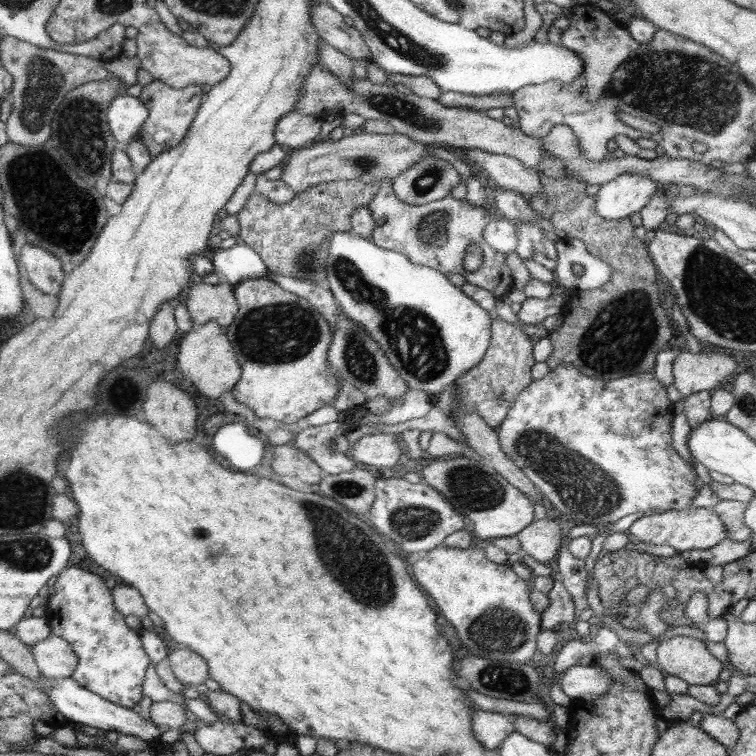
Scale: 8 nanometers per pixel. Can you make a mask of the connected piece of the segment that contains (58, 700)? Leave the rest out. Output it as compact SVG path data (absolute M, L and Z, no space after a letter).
M40 675L38 679L38 686L43 691L43 694L48 696L48 700L54 704L56 711L63 714L72 724L84 724L93 729L100 729L104 732L118 731L124 735L132 735L144 741L152 742L159 740L162 735L154 723L144 721L139 713L132 709L117 705L102 698L98 693L93 693L91 690L85 689L78 684L74 677L68 678L54 678Z

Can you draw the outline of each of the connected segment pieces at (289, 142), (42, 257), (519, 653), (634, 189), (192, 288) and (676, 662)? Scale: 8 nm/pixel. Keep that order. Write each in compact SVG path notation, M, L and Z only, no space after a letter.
M288 112L276 122L274 139L287 151L305 147L319 136L323 120L298 112Z
M29 243L22 248L20 254L20 268L28 274L32 286L43 298L49 294L58 296L66 275L60 259L48 250Z
M443 545L426 551L422 560L418 560L412 566L412 574L419 587L434 598L442 616L456 628L460 642L472 652L472 655L485 660L539 664L536 636L541 631L541 613L535 610L529 600L528 590L532 586L532 581L523 581L506 564L490 561L484 554L484 549L458 549Z
M620 174L600 186L600 191L594 197L594 209L602 218L620 220L640 212L660 188L661 185L648 176Z
M191 282L185 295L183 304L196 325L214 321L226 330L238 313L238 300L234 296L234 285L230 283Z
M680 637L661 641L657 667L664 673L685 680L689 685L715 684L722 666L696 637Z

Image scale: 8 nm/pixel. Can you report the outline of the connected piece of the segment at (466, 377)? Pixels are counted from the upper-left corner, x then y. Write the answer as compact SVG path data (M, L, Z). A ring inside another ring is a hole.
M499 317L492 319L491 330L490 345L482 361L474 368L462 373L455 383L460 388L458 390L460 409L466 407L462 413L476 411L492 429L498 430L518 397L518 393L533 382L530 370L535 364L534 339L524 333L518 325L503 321Z

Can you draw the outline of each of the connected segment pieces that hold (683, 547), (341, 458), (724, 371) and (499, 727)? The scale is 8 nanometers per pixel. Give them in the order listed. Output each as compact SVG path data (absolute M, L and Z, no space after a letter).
M690 506L677 511L669 510L663 513L654 512L651 515L644 515L633 522L629 532L637 536L641 542L652 544L668 544L675 548L680 554L684 551L708 550L715 544L728 539L724 521L714 510L706 507Z
M341 421L322 426L310 425L309 428L297 430L292 443L296 449L309 453L325 474L350 472L356 468L356 462L350 456L332 450L334 437L344 430L344 424Z
M687 348L676 355L670 372L673 373L674 387L685 397L723 387L724 378L737 366L734 357L729 355L703 351L691 353Z
M476 707L471 714L472 733L486 750L496 750L512 732L516 732L509 716Z

